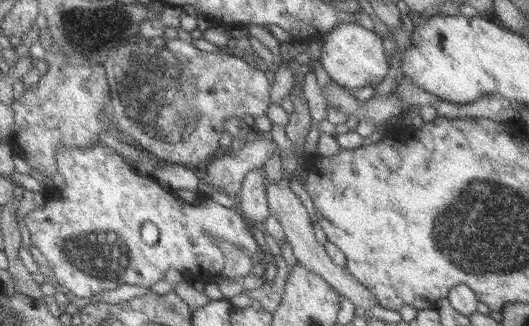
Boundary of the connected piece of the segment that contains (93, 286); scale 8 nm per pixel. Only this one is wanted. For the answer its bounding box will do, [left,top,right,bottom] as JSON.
[22,145,260,297]

